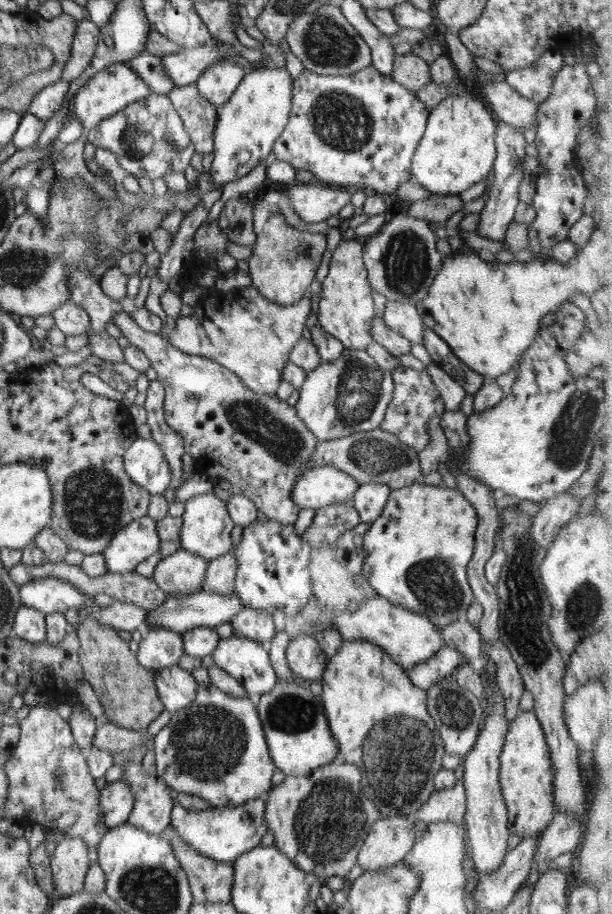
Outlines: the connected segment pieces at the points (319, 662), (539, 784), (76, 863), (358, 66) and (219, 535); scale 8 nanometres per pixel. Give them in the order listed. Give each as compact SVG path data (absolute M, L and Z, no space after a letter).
M298 635L290 640L285 654L293 674L309 681L320 680L328 665L326 653L310 636Z
M521 711L514 720L509 721L502 752L499 756L499 783L508 811L508 830L519 834L521 840L530 835L542 834L555 815L553 768L549 746L535 711Z
M65 837L50 857L49 875L53 878L55 895L68 897L85 890L85 877L90 867L88 847L82 838Z
M335 4L318 7L316 12L297 16L285 34L288 50L298 58L304 70L319 75L351 75L371 65L371 50L358 31Z
M212 492L192 495L185 502L179 541L182 549L199 554L210 562L234 548L231 532L235 523L230 518L226 503Z

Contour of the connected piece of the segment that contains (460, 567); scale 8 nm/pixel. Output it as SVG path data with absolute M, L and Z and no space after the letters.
M422 481L412 483L410 486L391 491L382 514L370 524L368 532L364 535L363 549L366 557L362 565L362 576L366 576L368 584L377 592L378 596L387 598L391 603L413 610L414 613L426 615L439 629L443 626L467 616L469 606L474 601L473 590L470 588L467 577L467 566L474 554L475 533L478 525L478 515L471 502L458 490L439 484L426 485Z

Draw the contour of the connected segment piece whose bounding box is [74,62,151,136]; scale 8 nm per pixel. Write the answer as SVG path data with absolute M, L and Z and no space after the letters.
M118 62L115 65L107 66L86 81L86 84L76 93L74 112L76 118L84 126L84 135L87 136L88 131L104 118L120 112L125 106L133 102L146 98L150 93L151 90L146 81L136 70L125 62Z

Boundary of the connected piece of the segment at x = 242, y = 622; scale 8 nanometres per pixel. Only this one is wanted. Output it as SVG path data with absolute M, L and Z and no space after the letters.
M243 607L234 615L230 624L234 629L234 635L255 640L268 645L276 634L272 614L268 611Z

